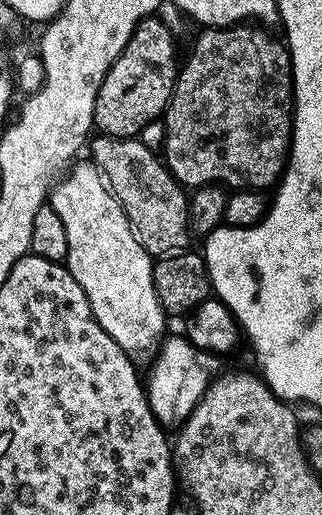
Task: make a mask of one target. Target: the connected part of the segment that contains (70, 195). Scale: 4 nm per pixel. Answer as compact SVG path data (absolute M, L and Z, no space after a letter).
M83 162L70 168L66 178L52 190L49 200L57 217L65 221L65 234L69 237L65 266L77 285L85 289L85 297L89 297L101 329L128 355L140 357L146 351L154 352L168 334L169 316L159 304L155 288L155 263L141 241L137 241L129 216L115 200L99 168L94 162Z

